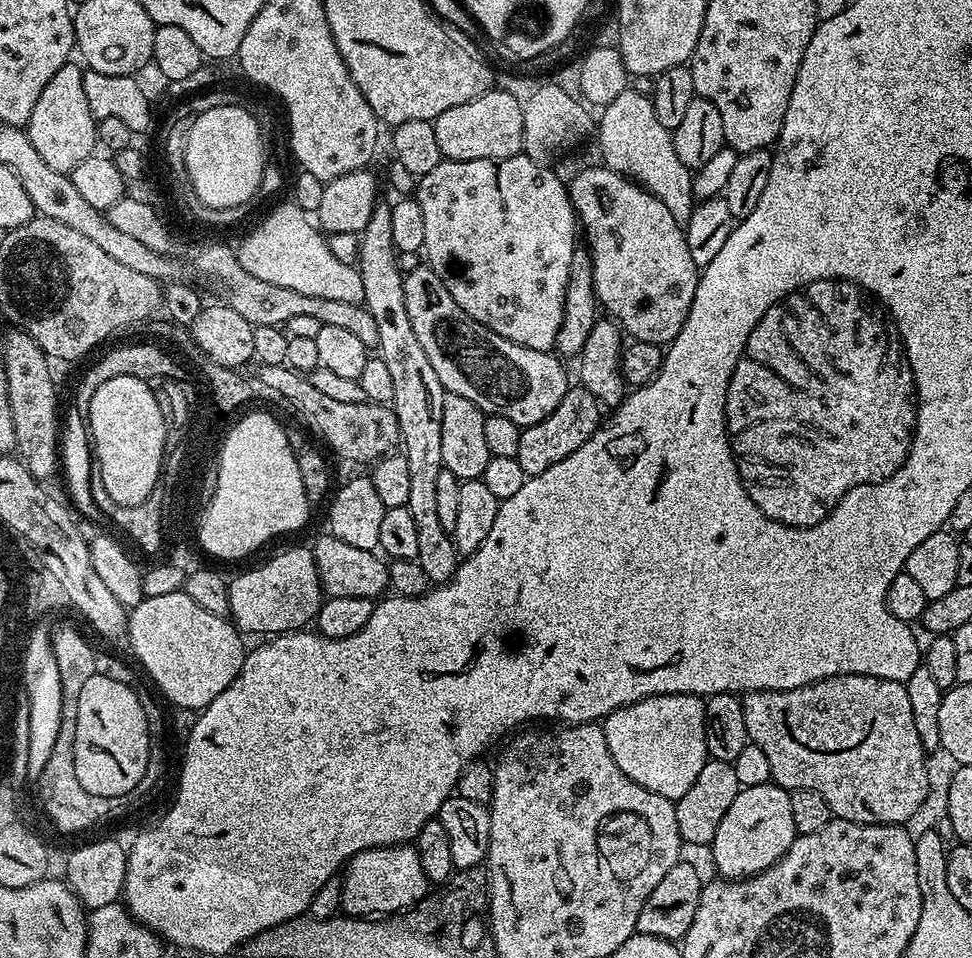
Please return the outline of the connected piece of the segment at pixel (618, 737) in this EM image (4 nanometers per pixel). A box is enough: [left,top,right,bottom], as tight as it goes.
[602,694,710,801]

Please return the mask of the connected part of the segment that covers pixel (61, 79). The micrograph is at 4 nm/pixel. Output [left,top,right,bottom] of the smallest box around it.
[26,63,98,174]

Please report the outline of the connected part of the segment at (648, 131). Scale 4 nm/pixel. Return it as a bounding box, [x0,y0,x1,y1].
[598,90,695,226]

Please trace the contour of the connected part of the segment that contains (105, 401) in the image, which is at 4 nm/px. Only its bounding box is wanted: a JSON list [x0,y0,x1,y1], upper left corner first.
[86,378,165,507]

